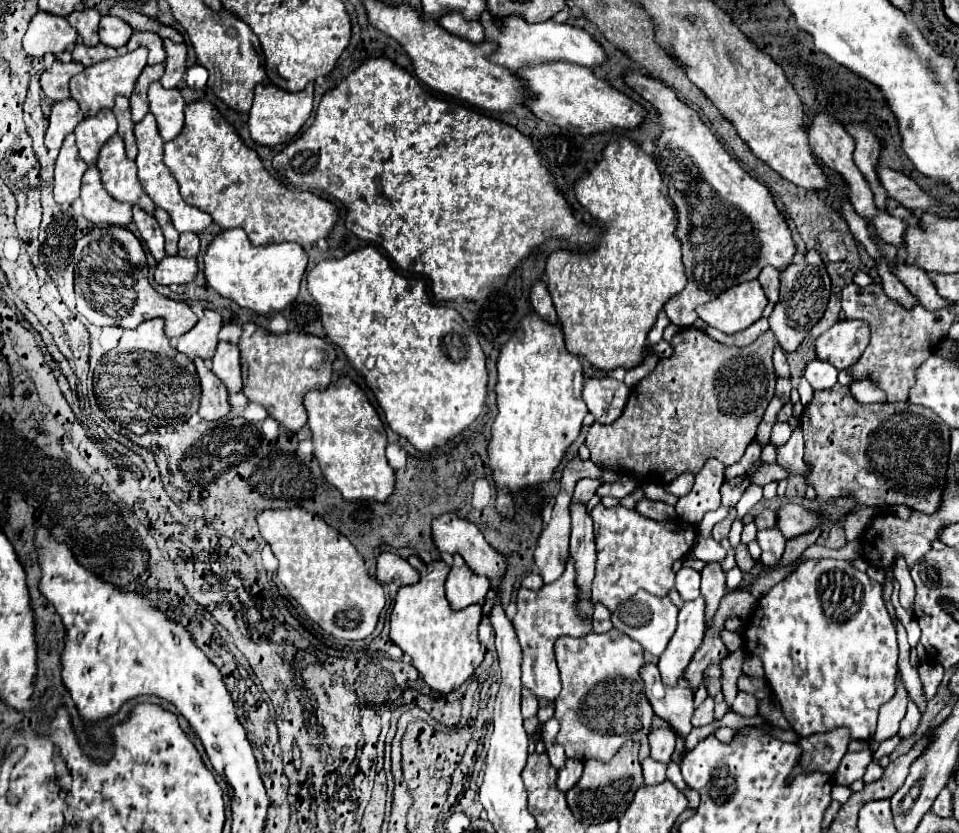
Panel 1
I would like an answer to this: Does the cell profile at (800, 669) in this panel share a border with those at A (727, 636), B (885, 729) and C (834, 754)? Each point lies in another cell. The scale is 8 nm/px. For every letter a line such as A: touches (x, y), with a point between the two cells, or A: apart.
A: touches (742, 639)
B: touches (885, 703)
C: touches (830, 731)

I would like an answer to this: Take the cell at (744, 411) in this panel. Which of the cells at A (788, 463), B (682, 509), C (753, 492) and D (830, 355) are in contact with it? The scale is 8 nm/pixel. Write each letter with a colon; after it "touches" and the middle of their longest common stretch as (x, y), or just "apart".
A: apart
B: touches (709, 459)
C: apart
D: apart

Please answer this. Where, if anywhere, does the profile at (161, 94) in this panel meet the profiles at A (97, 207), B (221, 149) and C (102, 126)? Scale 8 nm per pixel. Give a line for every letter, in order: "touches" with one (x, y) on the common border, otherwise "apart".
A: apart
B: touches (182, 127)
C: apart

